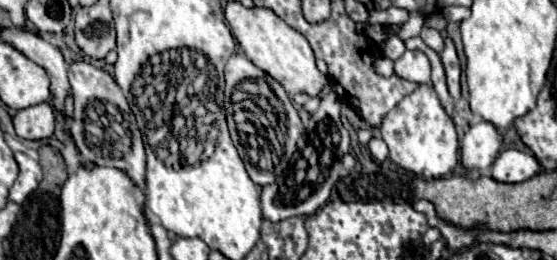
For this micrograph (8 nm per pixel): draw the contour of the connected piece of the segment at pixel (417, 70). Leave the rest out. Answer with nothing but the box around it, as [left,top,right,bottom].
[395,51,429,83]

